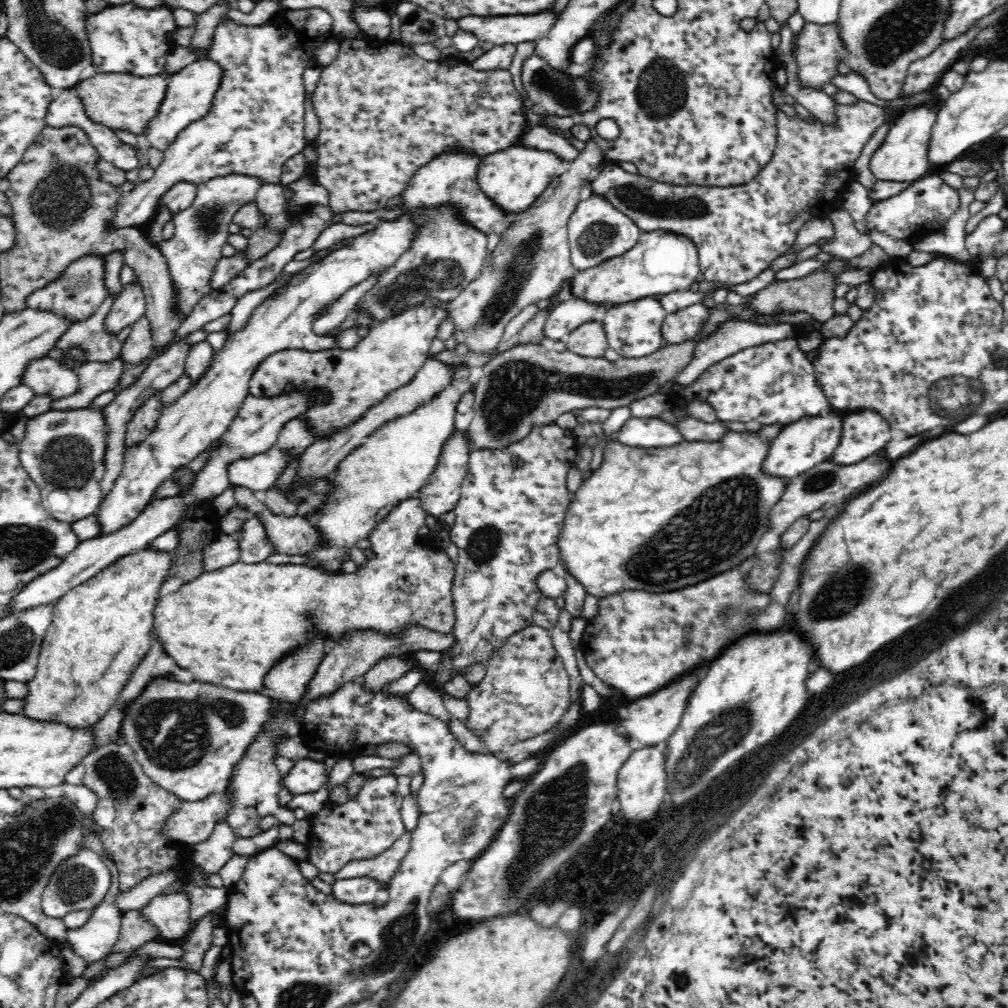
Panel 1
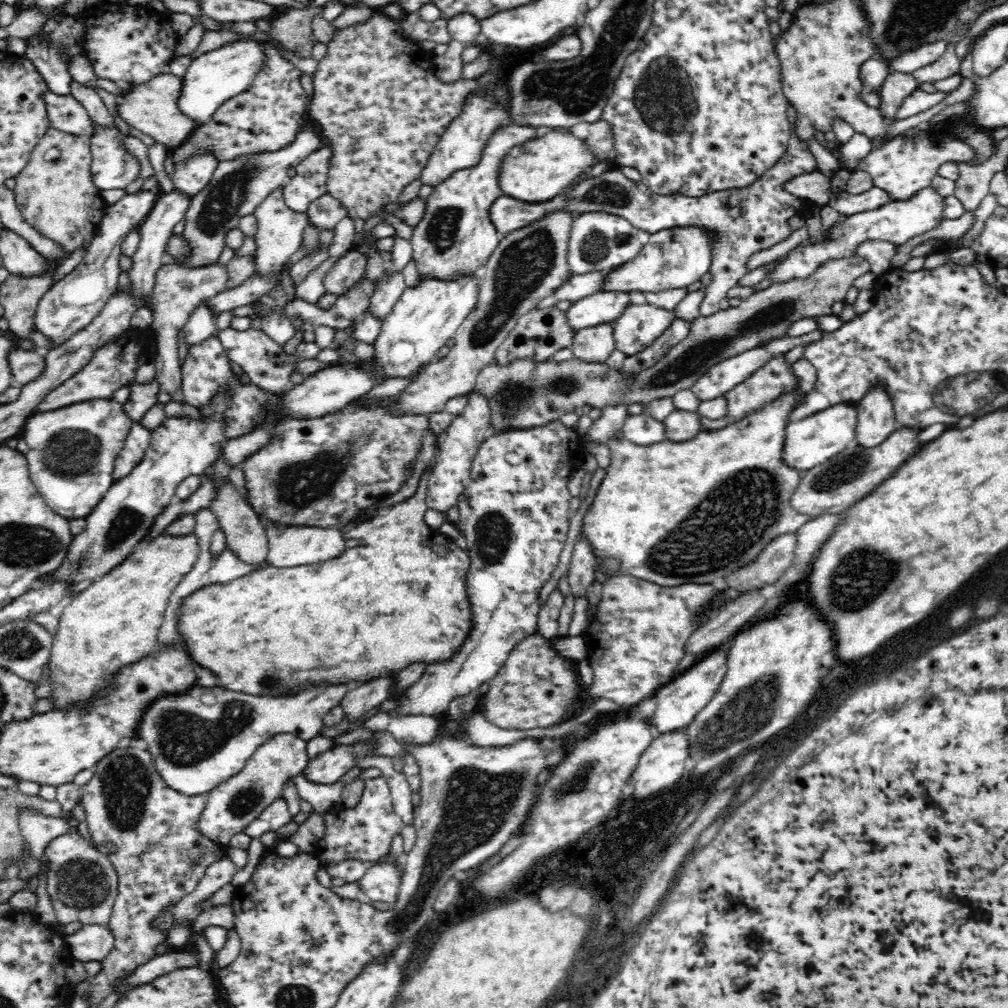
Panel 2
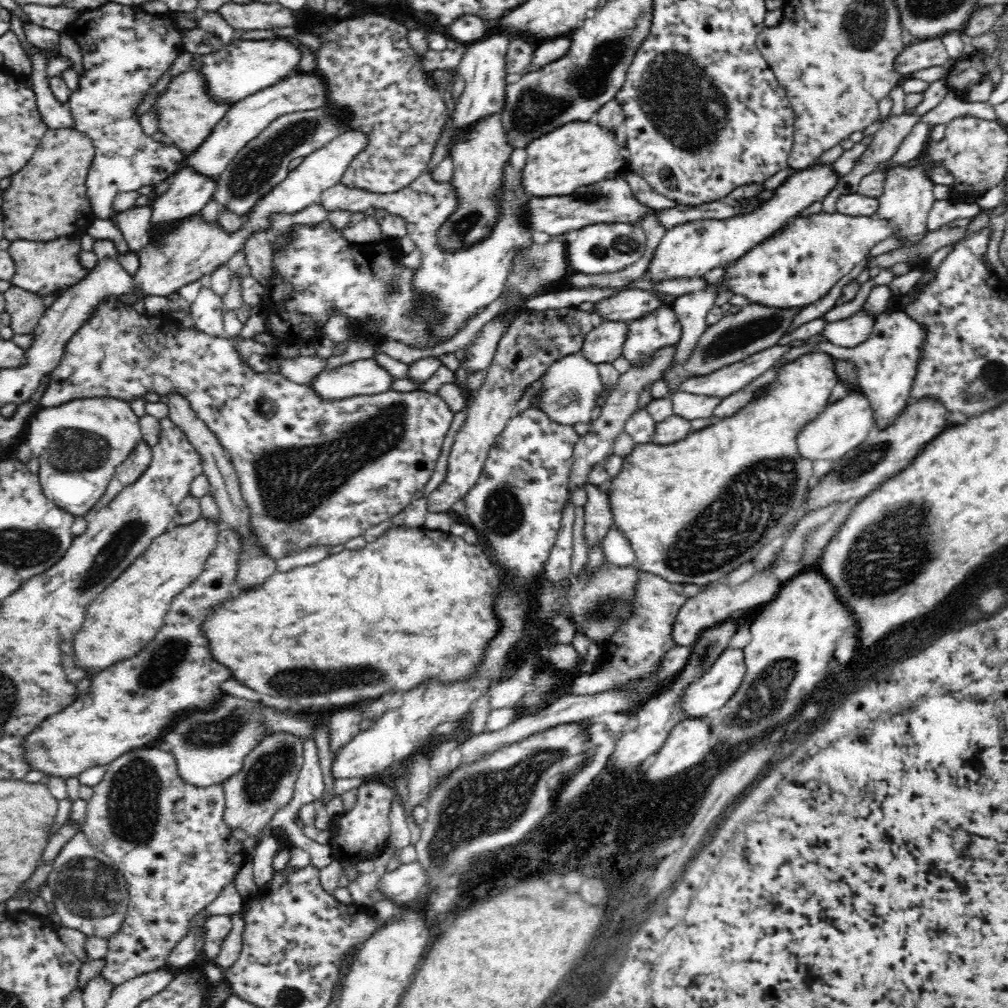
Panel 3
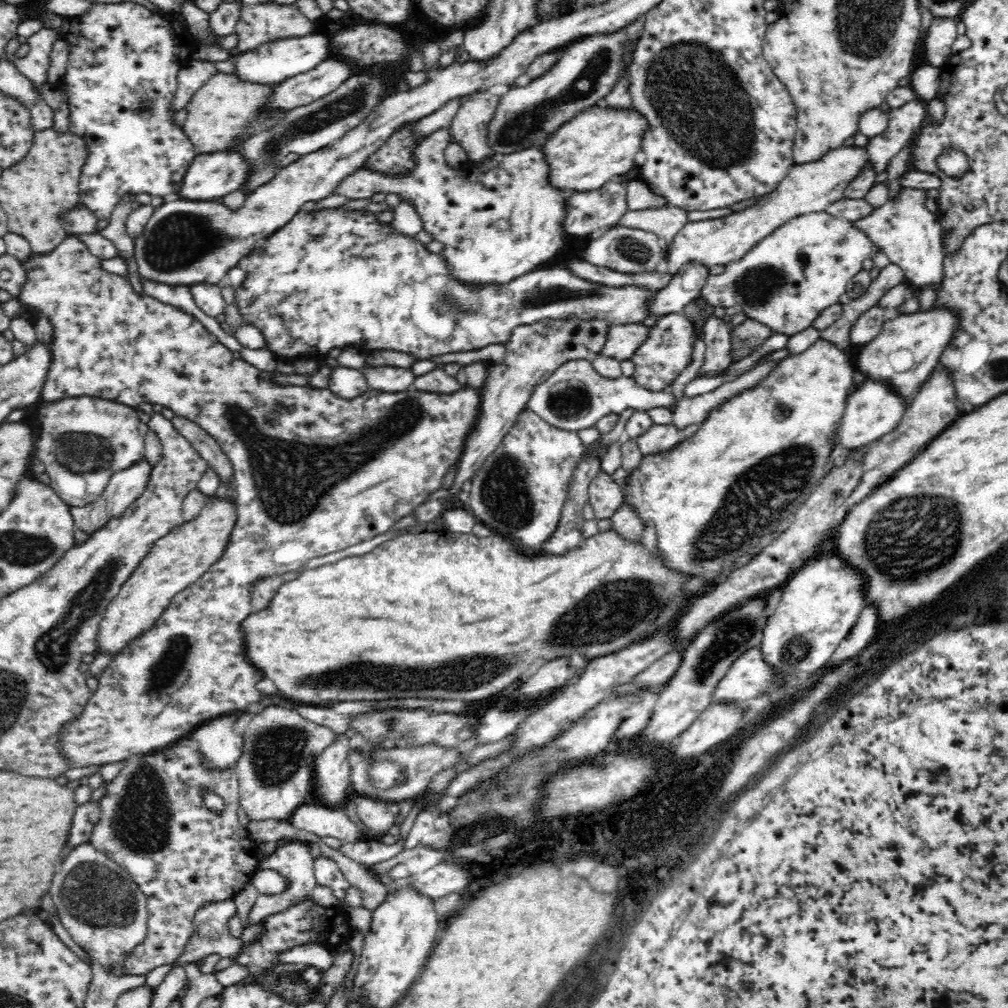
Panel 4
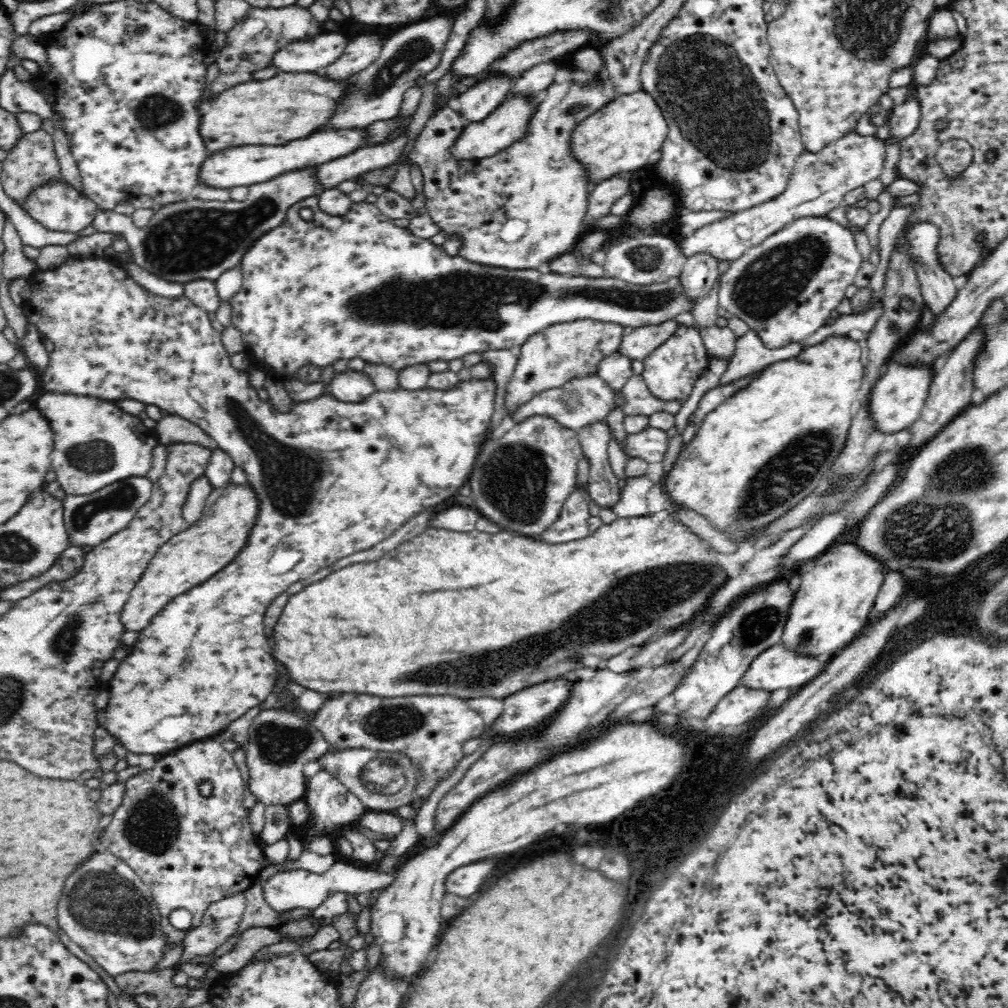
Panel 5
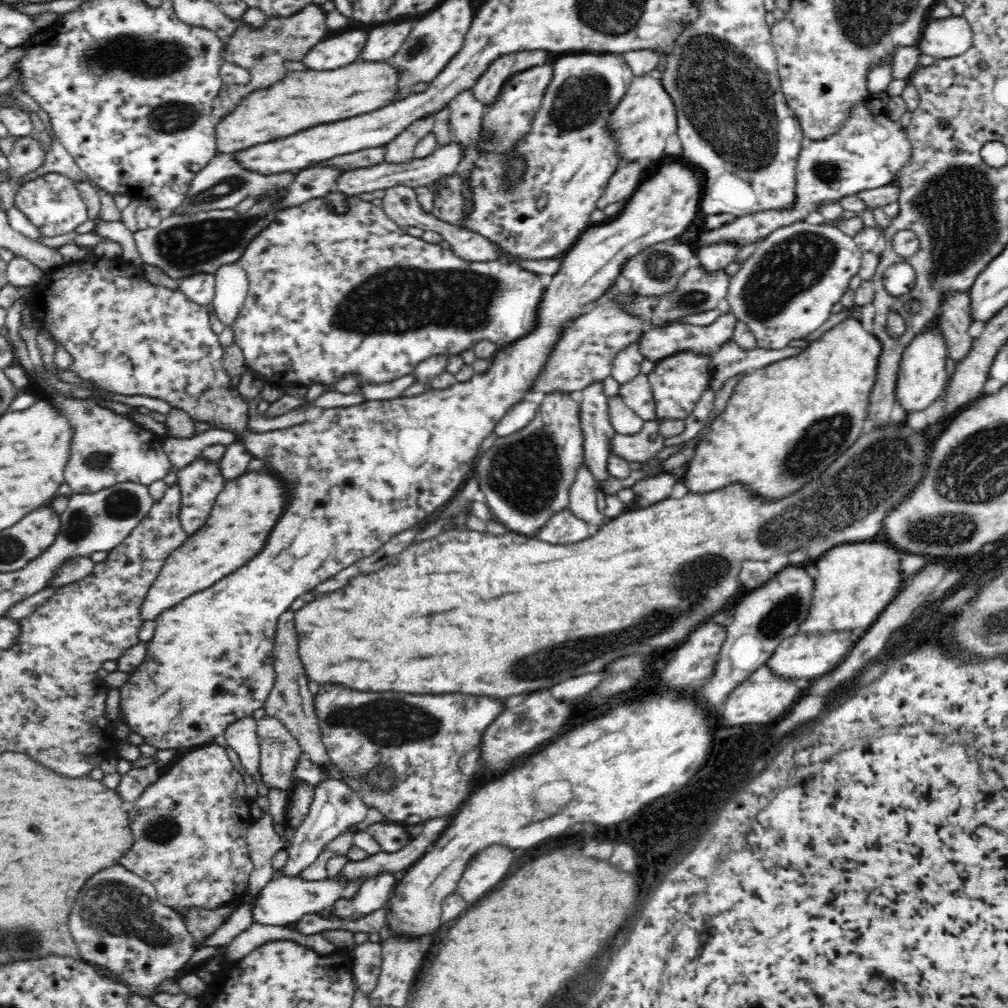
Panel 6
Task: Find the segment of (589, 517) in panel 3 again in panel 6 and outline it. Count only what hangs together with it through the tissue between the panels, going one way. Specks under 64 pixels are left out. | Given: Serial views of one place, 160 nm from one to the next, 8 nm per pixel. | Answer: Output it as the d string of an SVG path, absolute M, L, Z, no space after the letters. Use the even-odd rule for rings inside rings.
M602 381L594 382L581 390L581 427L583 434L583 460L597 484L610 474L606 470L610 456L610 440L616 436L610 424L607 400Z

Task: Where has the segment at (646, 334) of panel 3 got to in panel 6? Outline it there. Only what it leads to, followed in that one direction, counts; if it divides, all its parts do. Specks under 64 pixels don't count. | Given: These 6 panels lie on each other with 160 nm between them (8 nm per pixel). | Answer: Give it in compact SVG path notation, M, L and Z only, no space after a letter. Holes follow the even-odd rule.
M682 351L656 362L656 367L647 376L658 421L685 420L690 416L702 392L710 388L710 359L710 357L696 355L694 351Z

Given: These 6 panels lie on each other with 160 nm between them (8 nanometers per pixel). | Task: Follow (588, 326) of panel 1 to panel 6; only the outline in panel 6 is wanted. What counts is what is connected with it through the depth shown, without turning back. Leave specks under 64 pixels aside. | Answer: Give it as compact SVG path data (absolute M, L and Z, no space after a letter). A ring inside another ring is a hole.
M729 309L725 314L720 314L706 327L699 325L690 325L684 323L664 324L661 328L648 328L639 338L640 352L646 360L657 362L663 358L668 358L670 355L681 353L682 351L694 351L696 355L710 357L718 352L724 343L733 340L734 329L736 326L737 317L734 311Z

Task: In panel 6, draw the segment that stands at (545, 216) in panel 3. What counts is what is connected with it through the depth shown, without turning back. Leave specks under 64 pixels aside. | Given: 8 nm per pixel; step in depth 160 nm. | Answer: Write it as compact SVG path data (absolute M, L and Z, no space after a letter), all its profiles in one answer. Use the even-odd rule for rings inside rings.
M621 160L619 168L609 178L608 184L598 199L597 208L601 211L615 202L626 202L641 184L640 174L643 171L638 161Z

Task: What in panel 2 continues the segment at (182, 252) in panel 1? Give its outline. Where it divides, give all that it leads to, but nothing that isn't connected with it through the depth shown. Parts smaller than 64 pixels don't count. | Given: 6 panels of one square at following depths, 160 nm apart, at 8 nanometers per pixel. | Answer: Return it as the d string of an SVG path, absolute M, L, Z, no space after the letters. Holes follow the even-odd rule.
M305 115L298 124L296 138L278 148L278 150L262 150L254 154L240 154L232 160L222 160L214 171L210 182L198 194L193 196L190 208L185 214L186 226L183 234L192 247L190 267L200 267L210 262L218 261L218 257L225 248L224 234L230 228L238 227L239 218L254 214L256 207L274 189L282 187L286 180L288 170L299 166L299 162L324 145L323 135L318 124L315 124L309 115Z

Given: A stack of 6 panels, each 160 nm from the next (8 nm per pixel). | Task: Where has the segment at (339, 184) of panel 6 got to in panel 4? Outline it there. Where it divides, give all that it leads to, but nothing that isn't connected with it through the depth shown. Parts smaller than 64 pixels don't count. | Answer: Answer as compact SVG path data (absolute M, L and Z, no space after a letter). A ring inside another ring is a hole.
M635 20L623 29L606 36L588 36L566 46L562 58L546 74L531 79L526 86L510 86L500 97L489 124L488 145L494 154L518 152L536 143L544 146L545 141L565 122L610 94L622 68L622 54L626 50L624 42L641 37L644 21Z

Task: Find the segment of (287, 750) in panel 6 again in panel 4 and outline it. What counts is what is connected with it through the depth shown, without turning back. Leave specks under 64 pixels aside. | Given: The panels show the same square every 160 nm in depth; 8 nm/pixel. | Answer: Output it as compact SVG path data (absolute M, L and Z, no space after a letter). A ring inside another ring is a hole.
M267 706L250 720L243 736L243 752L234 767L240 781L240 806L246 810L250 820L285 820L304 802L311 798L313 763L317 756L330 748L342 736L349 740L356 735L352 729L337 735L330 728L309 722L296 711L281 706Z

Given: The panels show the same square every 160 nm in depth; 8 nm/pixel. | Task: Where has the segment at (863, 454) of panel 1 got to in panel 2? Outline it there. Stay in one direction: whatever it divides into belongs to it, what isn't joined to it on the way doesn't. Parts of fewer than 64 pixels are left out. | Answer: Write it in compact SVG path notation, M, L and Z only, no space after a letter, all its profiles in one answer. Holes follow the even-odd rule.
M874 384L857 403L858 424L855 441L860 446L878 446L900 427L885 384Z

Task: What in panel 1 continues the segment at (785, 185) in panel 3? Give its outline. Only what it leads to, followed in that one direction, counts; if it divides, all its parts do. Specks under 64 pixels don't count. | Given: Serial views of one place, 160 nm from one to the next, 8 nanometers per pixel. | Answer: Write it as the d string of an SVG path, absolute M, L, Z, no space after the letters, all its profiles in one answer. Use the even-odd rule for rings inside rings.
M668 230L644 231L632 250L614 257L596 268L581 271L567 283L567 288L582 298L598 305L614 306L654 297L655 294L688 289L700 276L700 256L692 239Z

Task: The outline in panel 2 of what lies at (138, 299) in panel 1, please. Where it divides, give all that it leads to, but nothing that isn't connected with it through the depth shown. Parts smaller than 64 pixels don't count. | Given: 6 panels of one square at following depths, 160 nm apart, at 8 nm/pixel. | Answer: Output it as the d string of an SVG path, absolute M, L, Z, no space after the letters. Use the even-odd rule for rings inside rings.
M177 188L171 191L161 191L152 206L152 210L148 212L148 216L138 226L140 232L139 248L133 255L133 266L130 272L131 288L138 297L148 297L153 292L155 283L157 282L158 270L162 268L165 258L165 249L170 238L174 235L174 226L185 218L187 210L190 208L193 196L180 192Z

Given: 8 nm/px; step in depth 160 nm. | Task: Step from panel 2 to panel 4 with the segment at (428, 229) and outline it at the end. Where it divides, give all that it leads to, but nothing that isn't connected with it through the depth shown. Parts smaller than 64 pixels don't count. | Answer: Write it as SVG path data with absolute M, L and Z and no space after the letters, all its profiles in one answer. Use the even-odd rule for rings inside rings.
M488 90L478 91L469 99L461 100L460 108L458 108L458 112L456 116L454 116L449 129L451 130L453 141L460 144L460 146L468 152L469 159L467 163L480 164L480 162L484 162L486 158L490 158L490 156L494 155L494 151L492 151L490 145L488 145L488 129L499 100L500 97L490 93Z

